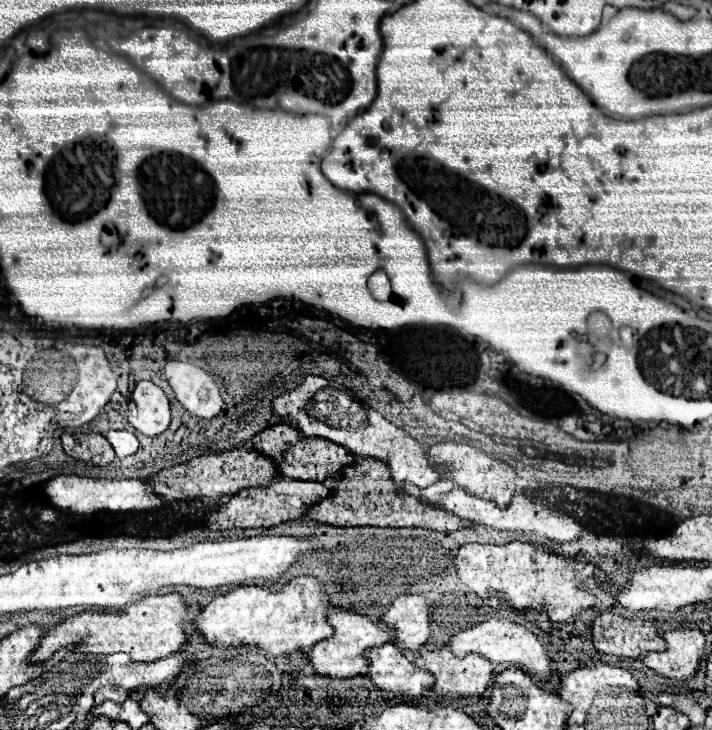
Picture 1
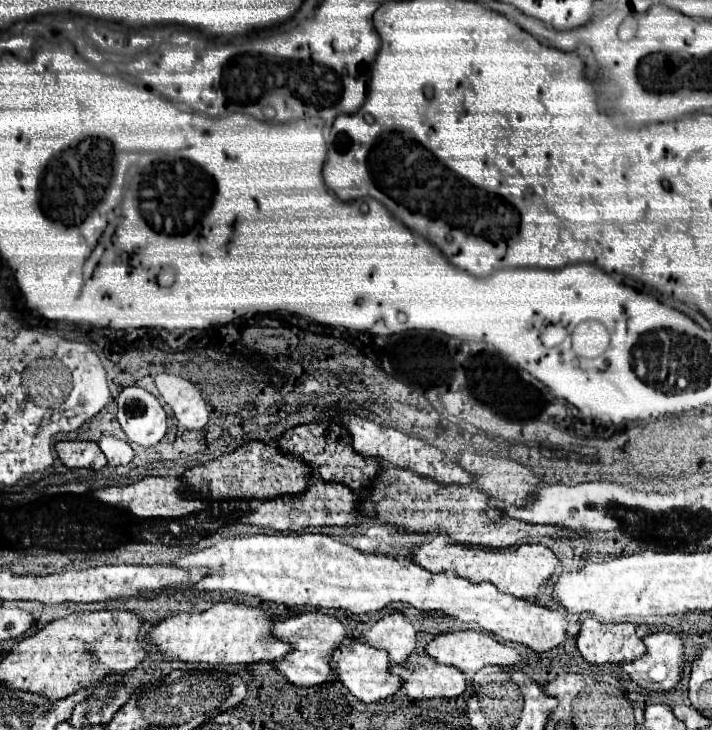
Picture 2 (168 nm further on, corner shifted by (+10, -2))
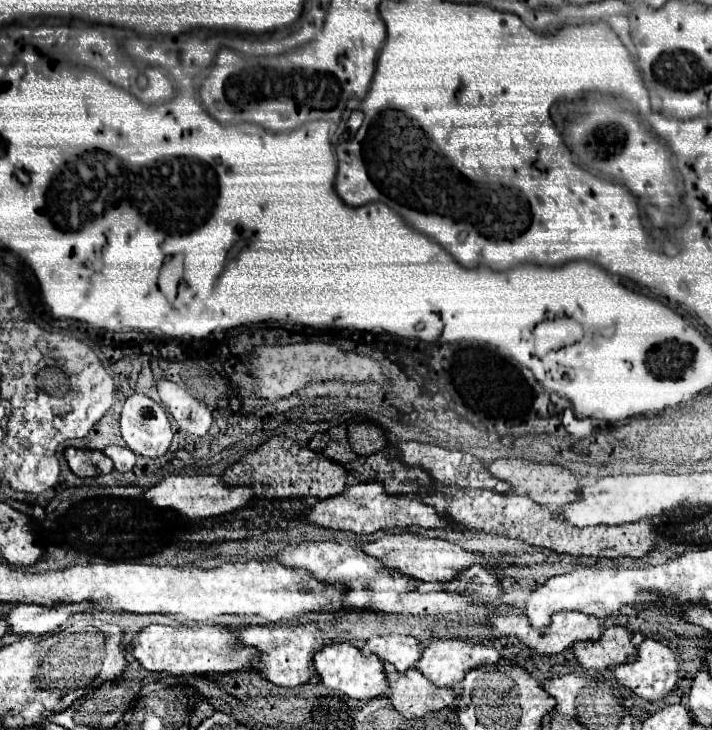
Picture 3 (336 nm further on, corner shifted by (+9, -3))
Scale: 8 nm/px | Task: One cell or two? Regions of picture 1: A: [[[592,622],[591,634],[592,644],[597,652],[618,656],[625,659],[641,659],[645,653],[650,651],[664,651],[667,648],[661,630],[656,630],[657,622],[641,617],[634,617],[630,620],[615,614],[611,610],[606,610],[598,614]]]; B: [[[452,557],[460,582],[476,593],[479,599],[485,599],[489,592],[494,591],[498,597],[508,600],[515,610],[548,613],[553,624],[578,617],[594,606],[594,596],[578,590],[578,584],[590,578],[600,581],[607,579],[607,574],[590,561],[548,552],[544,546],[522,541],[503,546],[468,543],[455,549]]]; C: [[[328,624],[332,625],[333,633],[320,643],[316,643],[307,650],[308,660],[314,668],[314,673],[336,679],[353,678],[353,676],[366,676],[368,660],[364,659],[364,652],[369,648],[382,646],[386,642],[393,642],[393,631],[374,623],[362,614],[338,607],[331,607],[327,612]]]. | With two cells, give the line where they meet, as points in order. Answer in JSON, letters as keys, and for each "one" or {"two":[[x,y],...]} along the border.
{"A":"one","B":"one","C":"one"}

